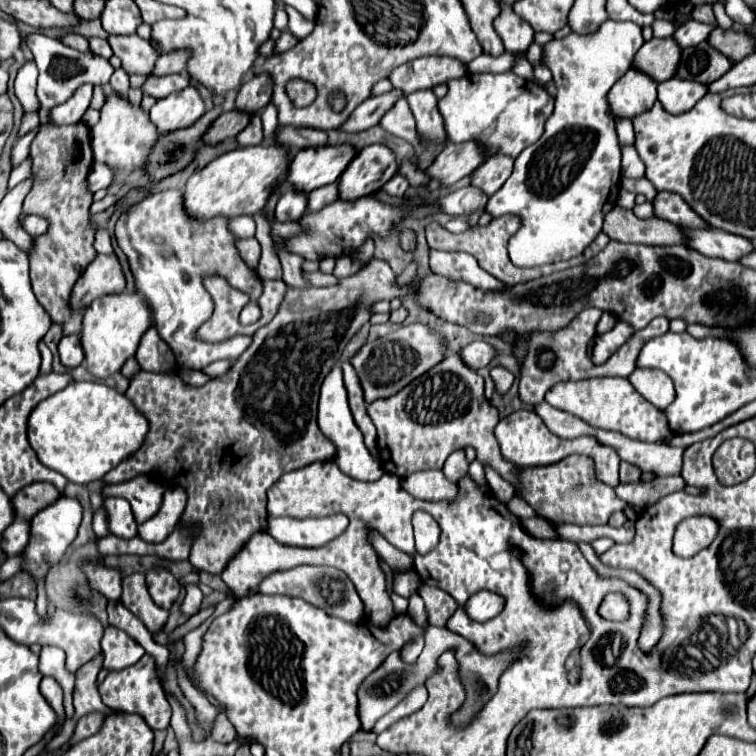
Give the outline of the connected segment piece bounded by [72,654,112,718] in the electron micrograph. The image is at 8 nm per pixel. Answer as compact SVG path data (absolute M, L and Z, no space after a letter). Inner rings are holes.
M98 654L96 658L90 660L88 666L82 666L76 672L76 690L74 690L74 716L86 716L88 712L104 712L104 714L112 714L112 710L108 706L102 704L100 694L96 690L96 676L102 670L102 654Z

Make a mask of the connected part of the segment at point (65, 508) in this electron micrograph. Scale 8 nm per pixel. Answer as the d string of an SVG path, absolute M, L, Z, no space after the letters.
M60 496L54 504L46 506L44 510L40 510L32 520L32 536L30 536L30 544L28 548L24 550L24 560L22 560L22 572L30 574L34 580L36 580L37 598L36 598L36 610L42 618L47 614L47 597L44 589L44 578L48 574L48 570L52 566L56 566L66 548L74 542L76 538L76 532L78 532L78 526L80 526L80 520L82 520L82 506L78 500L74 498L64 498Z

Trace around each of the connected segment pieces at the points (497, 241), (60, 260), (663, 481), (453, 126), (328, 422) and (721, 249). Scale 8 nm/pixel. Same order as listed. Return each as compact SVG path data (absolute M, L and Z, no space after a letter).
M500 216L500 218L494 218L488 226L474 226L470 228L468 232L462 232L462 234L452 234L448 232L442 224L438 222L430 222L426 226L426 236L428 236L428 244L430 248L440 248L440 250L450 250L450 252L468 252L472 254L478 264L490 272L492 276L500 278L506 285L515 285L523 283L524 280L534 280L538 278L538 274L552 274L552 272L560 272L560 270L566 270L566 268L572 268L572 266L578 266L578 264L584 264L588 262L592 256L596 256L596 252L600 252L606 244L608 244L608 236L604 232L600 232L600 236L596 236L596 240L586 248L586 252L582 252L580 256L572 258L572 260L566 260L566 262L558 262L558 264L548 264L544 268L518 268L510 262L510 256L508 256L508 240L510 236L520 228L520 220L516 216Z
M80 120L70 126L56 126L56 124L42 124L36 132L32 144L30 144L30 160L32 160L32 188L24 200L24 212L38 214L50 222L48 230L42 236L36 236L30 248L30 278L32 278L32 290L40 304L48 310L52 322L60 324L64 334L80 332L82 326L82 312L72 312L68 306L68 298L72 292L74 282L84 272L84 268L96 258L96 250L92 246L94 242L94 230L90 226L90 204L92 204L92 192L88 188L88 174L94 164L92 146L90 146L90 128Z
M662 476L662 478L654 478L652 482L620 483L614 490L618 498L628 502L630 506L644 508L644 506L650 506L650 502L654 504L658 498L684 488L686 488L686 482L682 480L682 476Z
M512 72L466 74L462 78L448 82L448 94L438 100L438 110L444 116L446 134L452 142L470 142L472 140L486 152L486 158L490 158L492 154L516 158L524 148L528 148L530 144L534 144L542 136L544 122L554 110L554 98L538 84L524 80Z
M336 364L332 368L332 372L324 378L324 384L320 388L320 400L318 400L318 426L322 430L322 434L326 438L330 438L338 452L336 452L336 458L334 462L338 464L338 468L346 474L346 476L352 476L354 480L364 480L364 482L372 482L372 480L378 480L382 474L384 474L384 468L382 464L372 458L368 454L368 448L364 446L362 442L362 434L358 430L358 426L354 424L352 420L352 414L350 414L350 408L348 408L348 400L346 400L346 388L344 388L344 382L342 382L342 368Z
M716 228L706 230L686 230L690 236L688 246L692 250L698 250L704 256L738 262L742 256L754 252L754 246L750 240L744 240L744 236L736 236L730 232L720 232Z

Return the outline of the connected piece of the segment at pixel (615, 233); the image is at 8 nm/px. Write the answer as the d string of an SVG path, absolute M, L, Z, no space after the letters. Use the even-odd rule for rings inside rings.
M618 204L608 212L608 222L604 222L602 230L618 242L638 242L648 246L674 246L684 242L680 240L680 226L660 218L640 220L632 210Z

